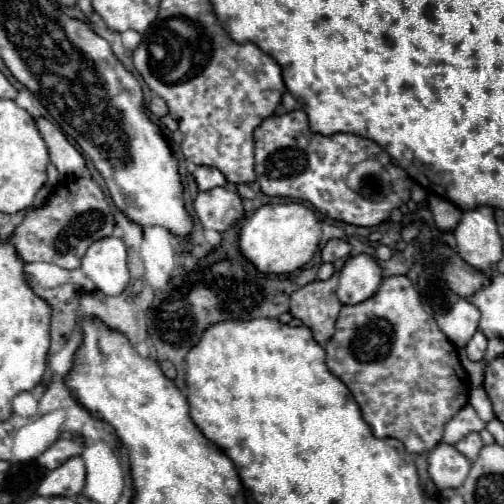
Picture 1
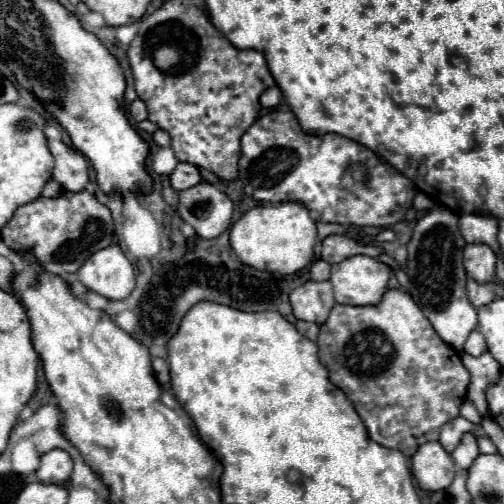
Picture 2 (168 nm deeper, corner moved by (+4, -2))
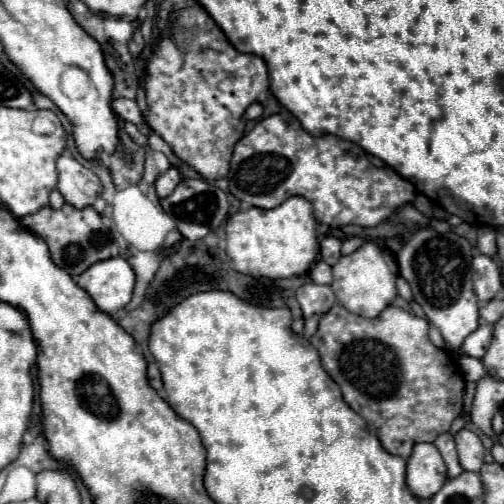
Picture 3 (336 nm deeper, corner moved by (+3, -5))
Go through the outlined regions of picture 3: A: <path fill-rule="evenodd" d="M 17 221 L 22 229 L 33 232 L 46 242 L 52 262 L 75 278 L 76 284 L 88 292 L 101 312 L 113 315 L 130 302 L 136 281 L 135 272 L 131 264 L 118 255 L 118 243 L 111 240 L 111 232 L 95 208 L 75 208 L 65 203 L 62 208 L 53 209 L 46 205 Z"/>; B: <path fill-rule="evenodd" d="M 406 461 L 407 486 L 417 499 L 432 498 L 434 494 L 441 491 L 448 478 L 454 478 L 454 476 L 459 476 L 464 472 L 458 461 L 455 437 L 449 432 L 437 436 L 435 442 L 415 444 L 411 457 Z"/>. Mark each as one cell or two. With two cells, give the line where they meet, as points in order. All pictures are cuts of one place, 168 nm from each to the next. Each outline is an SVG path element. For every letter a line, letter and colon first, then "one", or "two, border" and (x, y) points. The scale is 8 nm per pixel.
A: two, border (118, 255), (98, 259), (75, 278)
B: two, border (432, 442), (446, 466), (448, 477)

